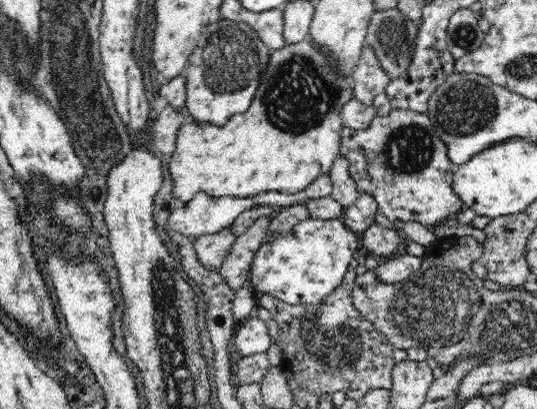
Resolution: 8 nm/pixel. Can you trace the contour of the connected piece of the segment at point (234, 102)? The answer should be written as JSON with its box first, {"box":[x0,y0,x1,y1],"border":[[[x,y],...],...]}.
{"box":[181,19,270,127],"border":[[[220,19],[206,27],[181,74],[185,78],[185,107],[190,120],[198,125],[222,127],[234,114],[247,112],[270,56],[258,33],[246,23]]]}

